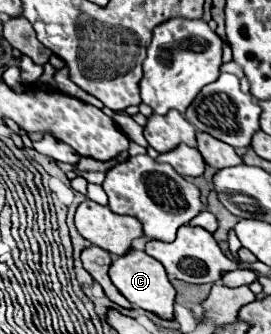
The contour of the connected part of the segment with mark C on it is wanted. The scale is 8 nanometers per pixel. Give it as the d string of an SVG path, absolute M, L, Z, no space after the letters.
M131 248L127 254L113 258L109 266L109 278L119 288L119 292L135 306L149 310L161 318L173 318L173 304L175 304L175 288L171 286L163 264L149 254Z

